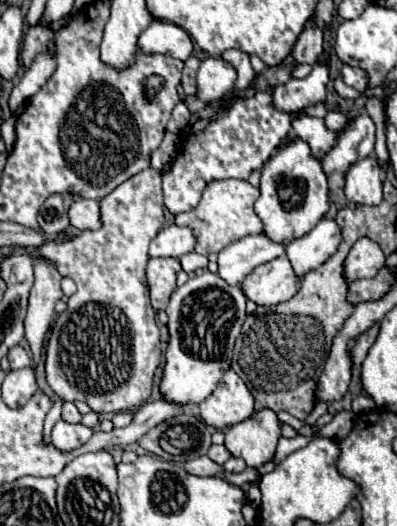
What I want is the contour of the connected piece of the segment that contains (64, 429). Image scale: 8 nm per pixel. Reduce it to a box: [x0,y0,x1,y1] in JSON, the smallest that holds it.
[51,420,93,450]

